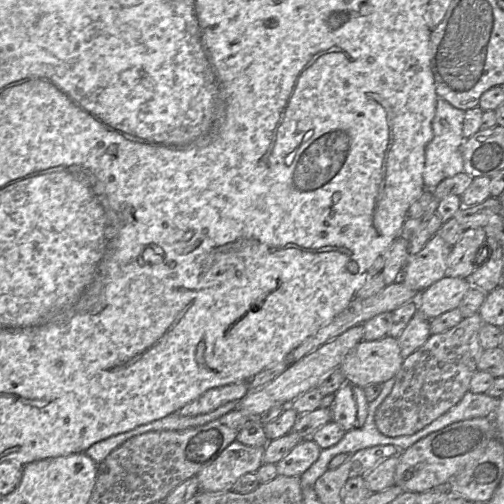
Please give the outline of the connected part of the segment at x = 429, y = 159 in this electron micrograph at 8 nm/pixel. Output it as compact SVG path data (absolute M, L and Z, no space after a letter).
M438 96L435 116L432 121L434 135L425 149L425 165L423 170L425 188L432 190L444 179L464 172L464 162L461 154L461 145L464 142L464 114L465 111L455 108L446 100Z

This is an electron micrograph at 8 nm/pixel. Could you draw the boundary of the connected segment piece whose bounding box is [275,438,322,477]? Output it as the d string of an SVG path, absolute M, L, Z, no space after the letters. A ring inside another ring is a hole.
M311 438L304 439L287 456L275 464L278 475L300 477L316 462L321 450Z

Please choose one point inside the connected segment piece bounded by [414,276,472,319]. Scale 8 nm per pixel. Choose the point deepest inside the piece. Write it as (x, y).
(446, 294)

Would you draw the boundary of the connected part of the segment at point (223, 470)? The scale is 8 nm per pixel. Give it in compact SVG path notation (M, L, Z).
M233 441L209 465L196 474L199 491L223 492L231 491L235 482L246 473L255 473L263 464L265 447L251 447Z

